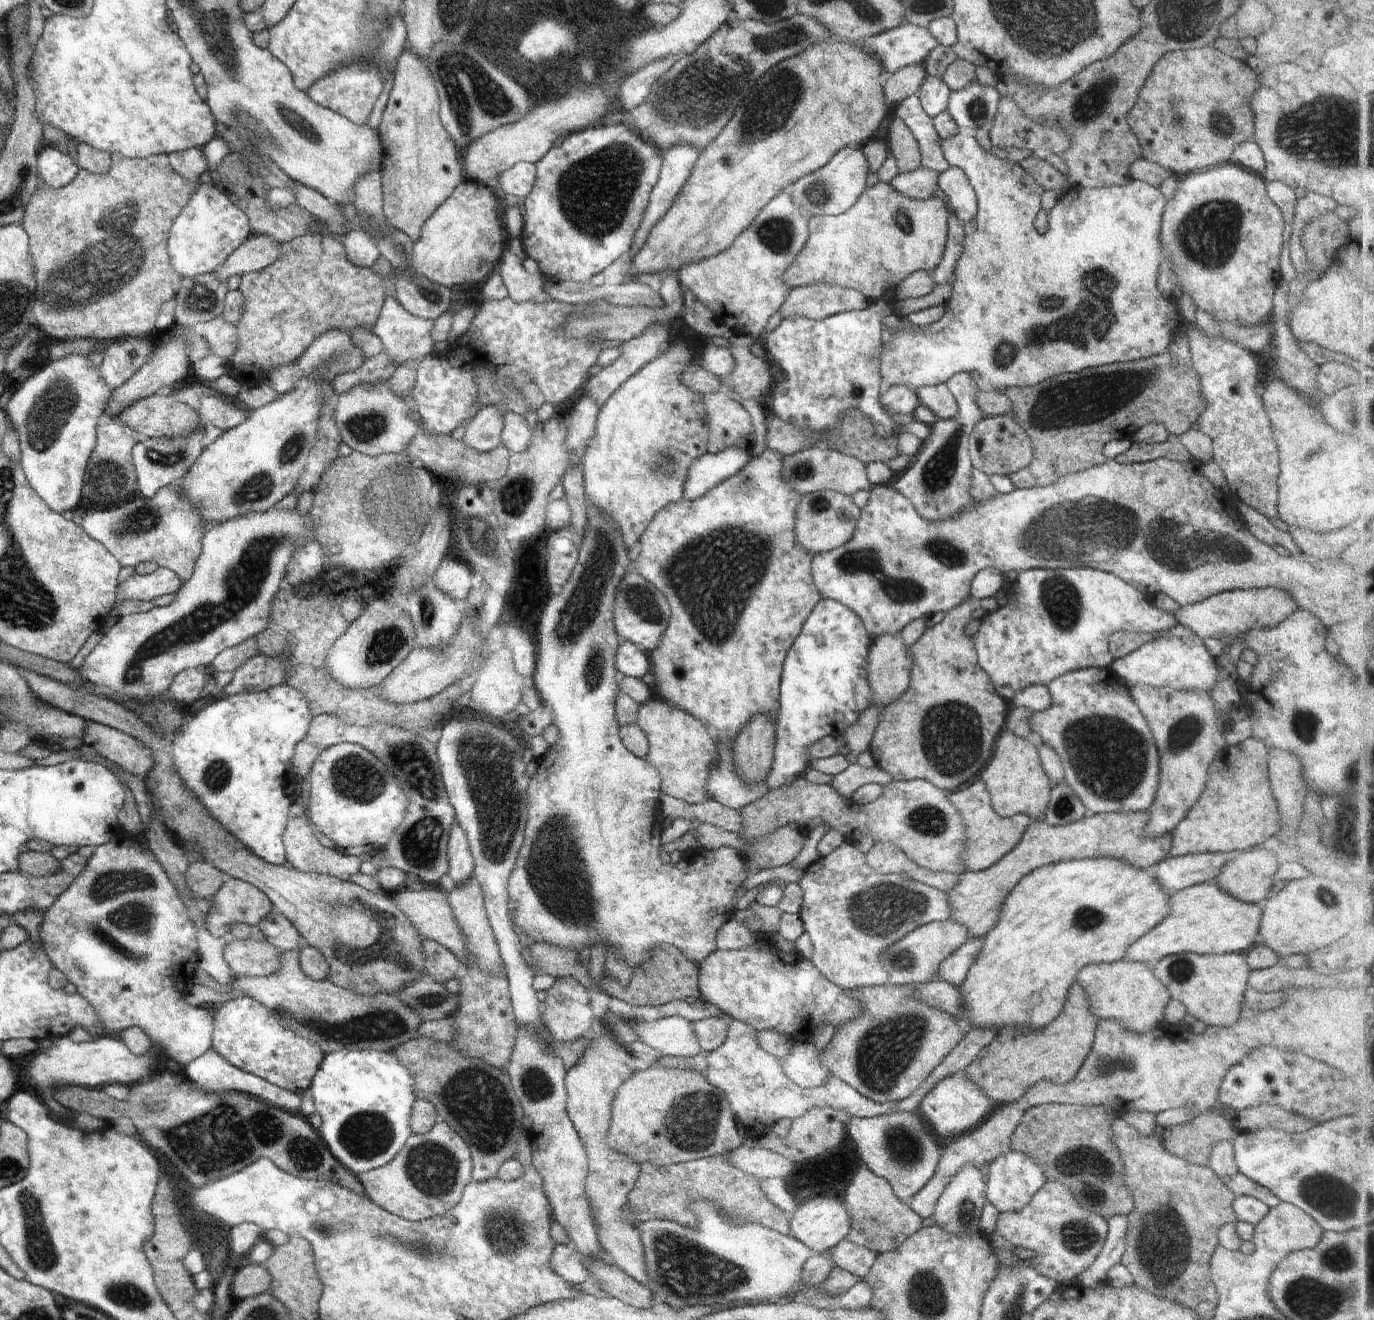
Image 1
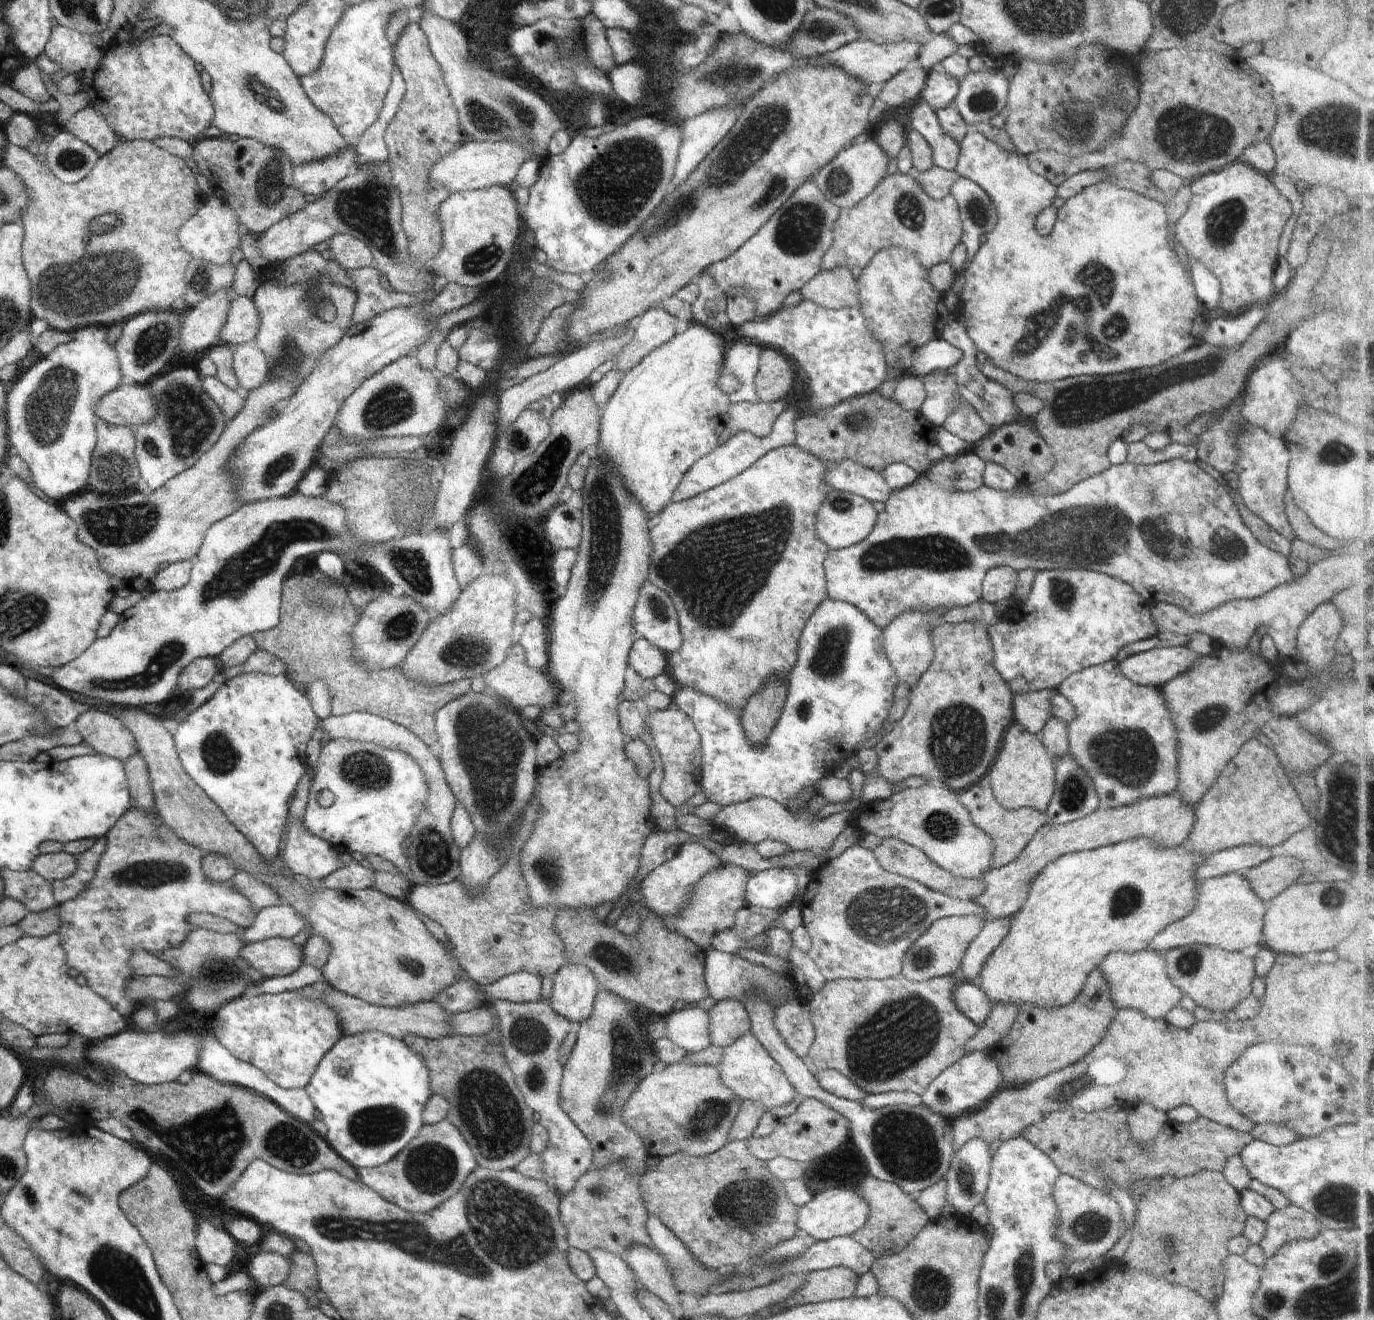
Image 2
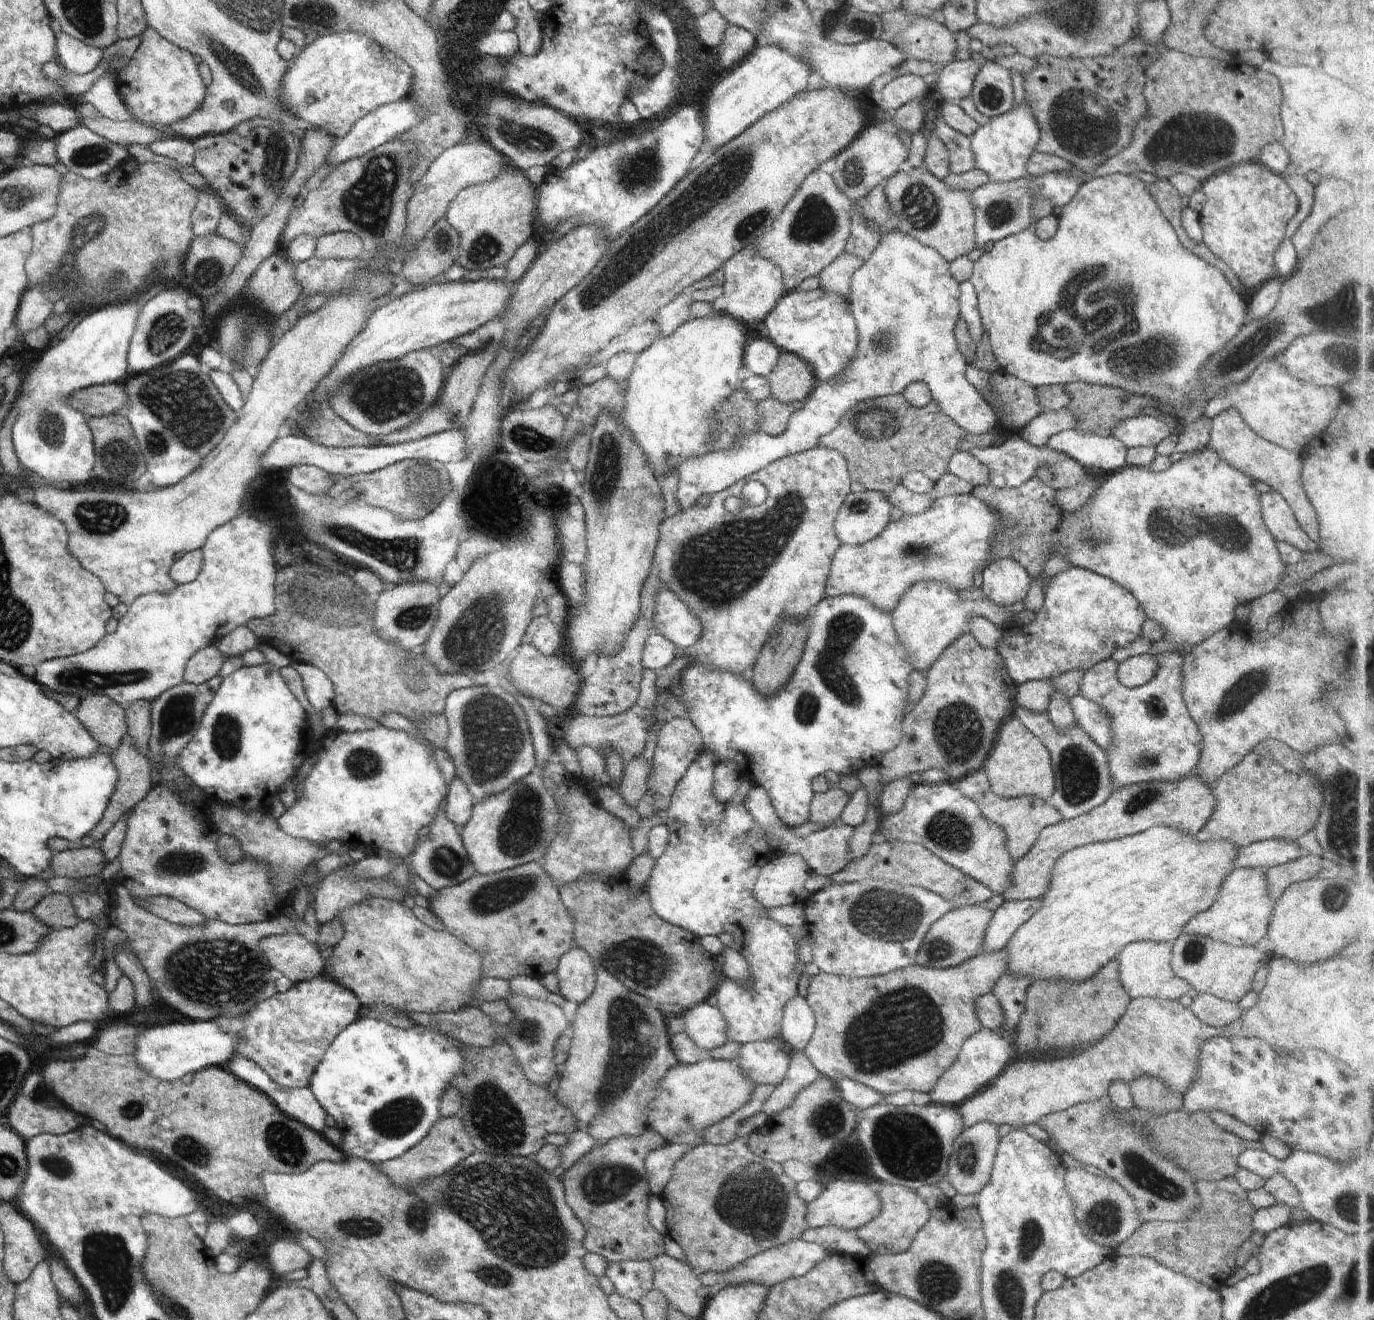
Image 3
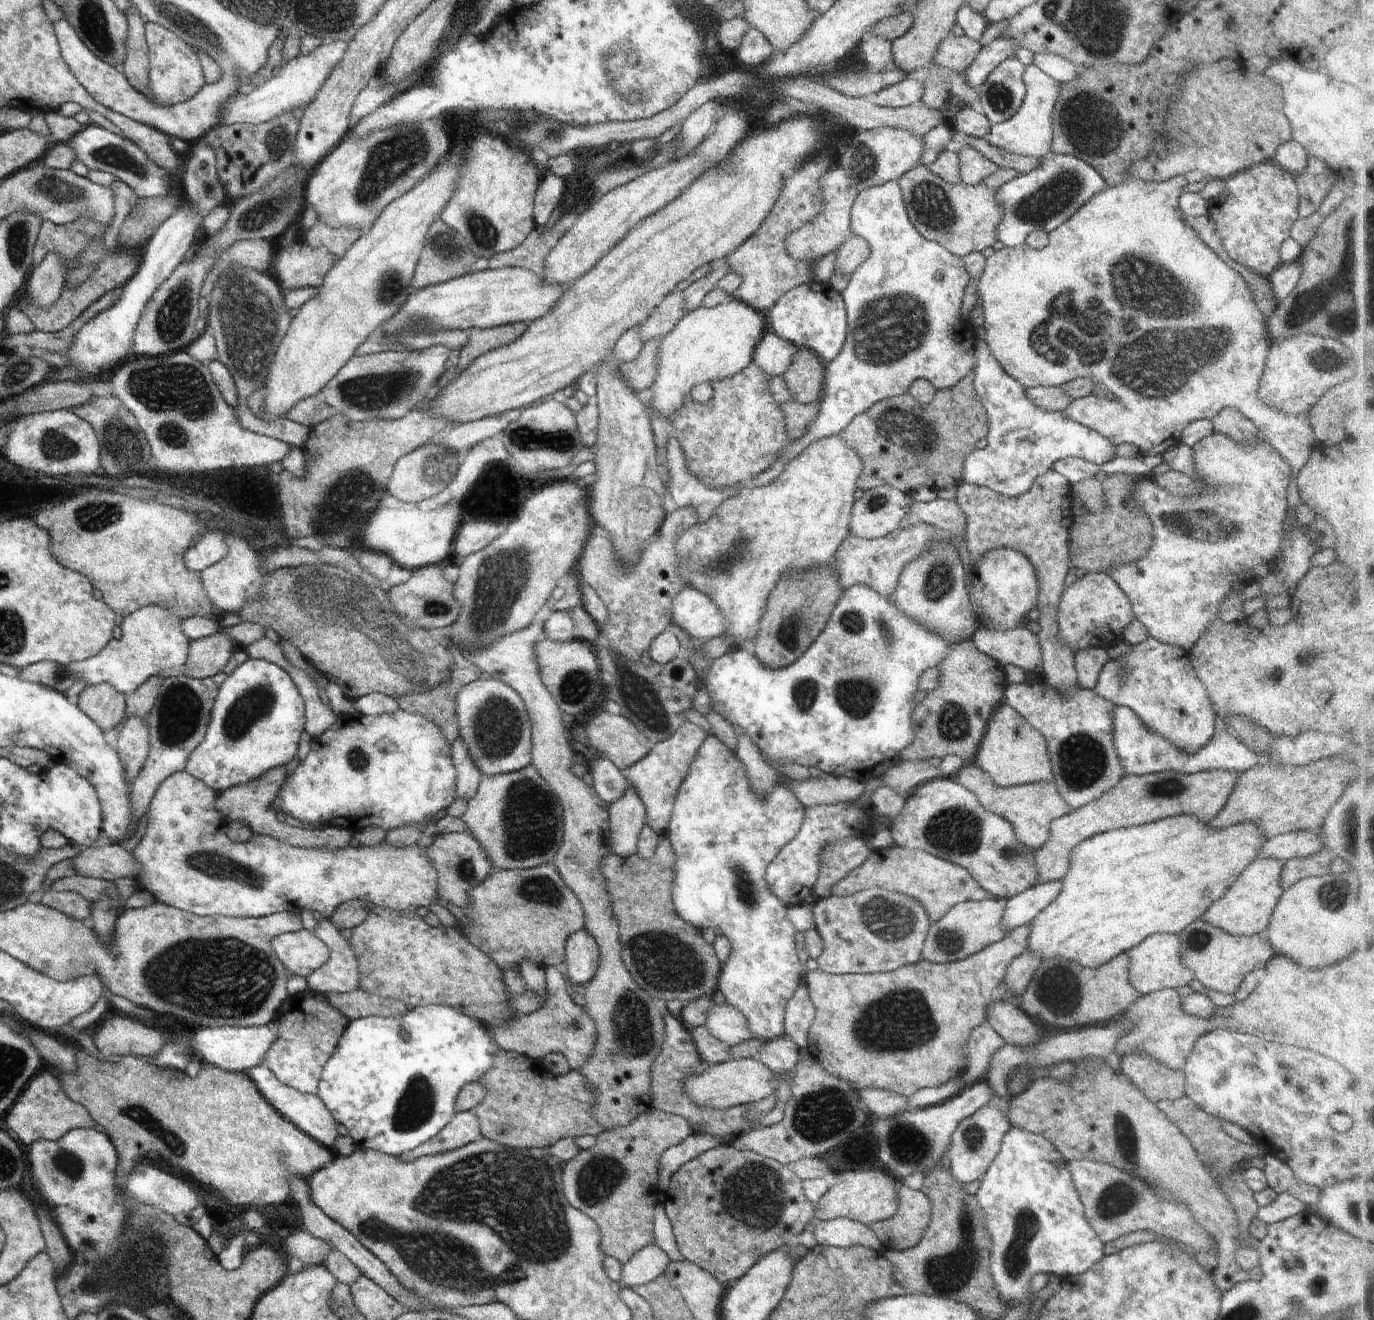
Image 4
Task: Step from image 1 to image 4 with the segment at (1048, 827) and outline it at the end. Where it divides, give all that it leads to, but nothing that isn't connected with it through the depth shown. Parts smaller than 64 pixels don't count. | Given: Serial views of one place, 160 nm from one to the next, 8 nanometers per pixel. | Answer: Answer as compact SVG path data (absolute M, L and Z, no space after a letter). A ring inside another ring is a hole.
M1209 770L1197 773L1184 774L1181 772L1164 771L1161 773L1150 773L1145 775L1125 774L1102 798L1089 802L1080 808L1073 809L1072 812L1052 820L1050 827L1050 838L1033 852L1037 866L1037 882L1045 883L1050 881L1062 880L1071 865L1071 850L1083 840L1105 833L1120 827L1131 827L1141 825L1166 817L1173 817L1179 814L1194 815L1201 821L1209 823L1224 808L1230 793L1234 790L1239 777L1238 771Z

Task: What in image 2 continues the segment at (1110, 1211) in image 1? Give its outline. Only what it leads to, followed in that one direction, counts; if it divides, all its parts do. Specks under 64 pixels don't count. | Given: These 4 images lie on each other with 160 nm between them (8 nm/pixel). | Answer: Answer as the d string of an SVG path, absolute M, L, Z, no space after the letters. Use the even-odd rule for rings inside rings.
M1117 1103L1091 1113L1085 1113L1078 1109L1053 1112L1047 1114L1040 1122L1027 1126L1020 1135L1028 1139L1044 1154L1047 1154L1055 1162L1062 1174L1079 1178L1082 1182L1088 1183L1091 1187L1096 1187L1105 1193L1108 1193L1107 1178L1111 1174L1113 1177L1117 1177L1120 1186L1125 1188L1130 1196L1129 1186L1134 1181L1168 1177L1181 1179L1200 1171L1218 1171L1222 1173L1226 1161L1229 1158L1239 1156L1241 1150L1254 1140L1250 1133L1238 1132L1203 1116L1198 1116L1196 1120L1189 1123L1167 1120L1162 1125L1162 1130L1151 1140L1151 1143L1139 1143L1131 1135L1124 1107Z

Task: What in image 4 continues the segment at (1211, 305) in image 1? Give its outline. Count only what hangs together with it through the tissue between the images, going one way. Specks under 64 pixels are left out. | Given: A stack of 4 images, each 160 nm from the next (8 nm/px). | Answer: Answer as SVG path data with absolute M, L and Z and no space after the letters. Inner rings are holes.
M1272 160L1270 163L1260 163L1252 168L1230 174L1225 181L1221 193L1207 201L1208 217L1214 221L1228 256L1234 262L1268 278L1269 274L1283 263L1279 255L1281 244L1291 236L1292 222L1298 219L1300 196L1294 176Z

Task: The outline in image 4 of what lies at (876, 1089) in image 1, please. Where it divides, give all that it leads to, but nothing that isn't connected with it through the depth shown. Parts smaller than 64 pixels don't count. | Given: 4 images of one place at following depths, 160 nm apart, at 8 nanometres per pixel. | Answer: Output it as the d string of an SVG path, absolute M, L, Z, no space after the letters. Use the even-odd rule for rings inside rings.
M1026 923L1016 927L1014 930L1008 932L1003 939L992 943L990 946L984 947L980 952L945 965L920 960L916 964L901 966L896 970L884 971L881 973L846 973L843 975L831 975L820 969L806 971L805 985L808 987L810 998L815 1006L815 1019L811 1024L807 1036L806 1049L808 1054L814 1057L828 1074L846 1081L855 1090L882 1089L895 1092L905 1097L912 1096L917 1090L923 1089L924 1087L935 1087L951 1078L962 1075L968 1064L967 1042L970 1038L970 1033L977 1026L987 1022L987 1010L994 1001L997 986L1005 979L1008 964L1027 949L1028 937L1030 934L1029 926L1030 923Z

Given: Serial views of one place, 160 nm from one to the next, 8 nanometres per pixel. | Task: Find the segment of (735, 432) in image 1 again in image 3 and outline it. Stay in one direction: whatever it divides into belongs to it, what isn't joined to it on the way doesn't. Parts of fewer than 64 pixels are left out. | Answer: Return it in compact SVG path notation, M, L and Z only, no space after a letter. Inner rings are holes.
M774 398L757 402L757 409L763 416L763 421L759 425L760 432L773 437L782 434L787 429L789 418L801 407L802 403L788 404Z

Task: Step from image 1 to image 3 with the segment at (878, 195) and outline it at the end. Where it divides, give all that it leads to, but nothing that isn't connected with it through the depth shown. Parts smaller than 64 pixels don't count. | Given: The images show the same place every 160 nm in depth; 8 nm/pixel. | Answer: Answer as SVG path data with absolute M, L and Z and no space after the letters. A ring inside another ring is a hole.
M926 168L898 171L884 186L890 208L898 216L897 229L934 248L949 263L975 249L976 217L971 191L948 188ZM853 208L851 211L850 236L845 246L846 253L852 253L863 261L868 260L876 245L879 243L881 233L865 224L865 220Z

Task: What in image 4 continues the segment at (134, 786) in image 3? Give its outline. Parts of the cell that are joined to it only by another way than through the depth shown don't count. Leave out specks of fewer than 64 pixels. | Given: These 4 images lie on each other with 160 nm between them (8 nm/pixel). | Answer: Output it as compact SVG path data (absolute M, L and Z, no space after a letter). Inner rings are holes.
M132 715L119 727L116 752L123 762L127 783L137 777L149 755L149 726L143 718Z

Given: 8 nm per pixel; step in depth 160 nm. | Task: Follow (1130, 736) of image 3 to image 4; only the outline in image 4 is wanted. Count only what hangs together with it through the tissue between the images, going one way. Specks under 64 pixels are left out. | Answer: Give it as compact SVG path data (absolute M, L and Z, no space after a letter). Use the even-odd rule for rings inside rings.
M1149 636L1143 643L1131 645L1127 654L1116 660L1108 659L1108 662L1104 663L1093 689L1096 694L1107 698L1118 707L1130 707L1130 710L1137 714L1151 731L1167 738L1172 744L1187 753L1192 754L1200 750L1200 747L1203 747L1217 731L1214 726L1216 714L1207 690L1194 672L1189 651L1179 646L1160 642L1154 637Z

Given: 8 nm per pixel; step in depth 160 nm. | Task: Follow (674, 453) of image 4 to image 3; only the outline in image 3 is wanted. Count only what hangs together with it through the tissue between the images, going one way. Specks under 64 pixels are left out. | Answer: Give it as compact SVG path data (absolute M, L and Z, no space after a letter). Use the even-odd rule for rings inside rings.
M884 185L876 186L868 194L853 201L853 208L863 217L865 224L881 233L874 252L851 278L851 291L847 300L859 332L857 351L847 362L839 377L829 381L818 381L807 400L802 402L802 407L789 418L787 429L782 434L773 437L762 432L749 435L741 433L737 442L729 449L684 459L677 468L679 480L678 490L676 490L678 502L683 510L691 509L696 505L696 500L702 494L716 494L766 468L778 459L815 449L820 446L823 436L833 431L853 406L873 398L902 395L904 389L916 381L925 382L929 386L933 399L941 406L941 409L967 433L983 435L998 424L997 416L992 408L969 387L964 376L967 363L956 347L954 326L958 317L960 283L951 275L950 263L934 248L919 243L914 237L897 229L898 216L888 204Z

